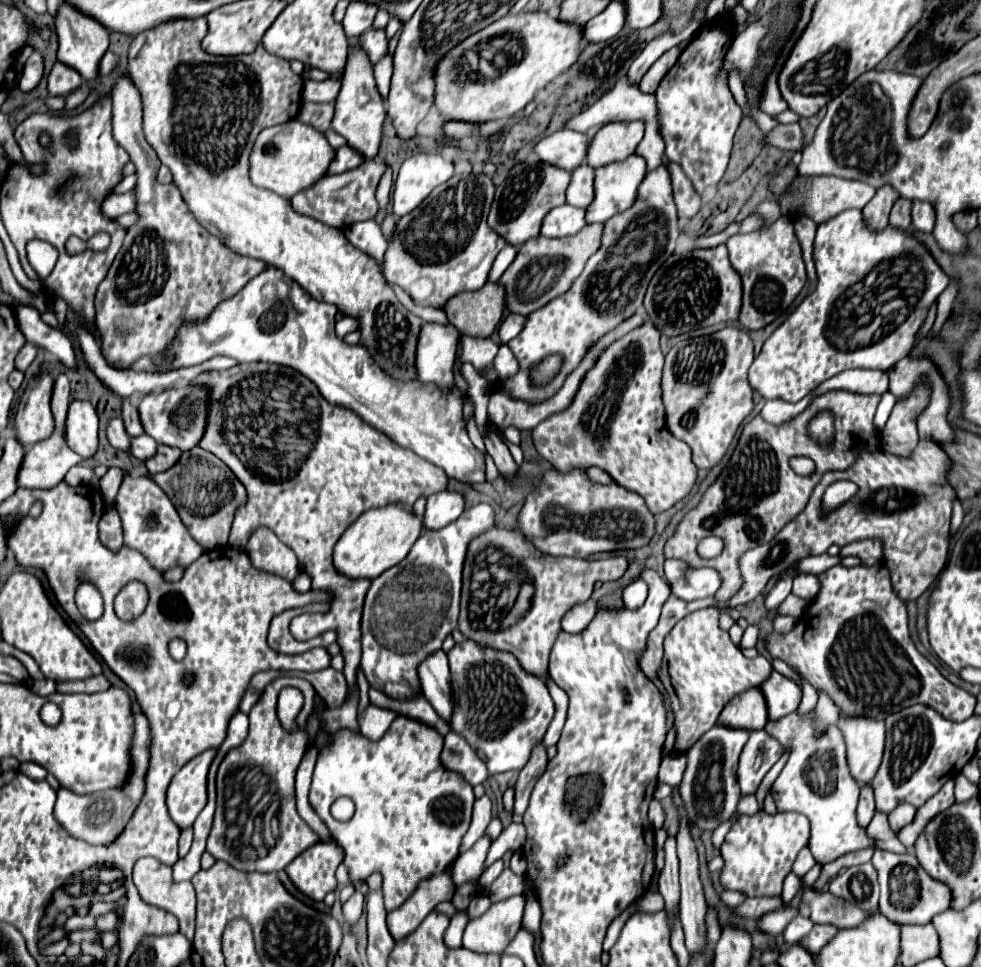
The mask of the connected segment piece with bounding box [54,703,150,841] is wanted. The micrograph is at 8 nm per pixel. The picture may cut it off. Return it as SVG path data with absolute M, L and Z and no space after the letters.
M136 703L132 705L132 715L134 715L134 737L132 737L132 745L130 745L130 773L128 773L126 783L120 789L96 791L96 793L88 793L88 795L78 795L74 791L68 791L66 787L58 789L58 801L54 807L54 817L76 839L96 841L96 817L100 817L100 813L126 813L127 824L134 813L134 809L140 803L140 797L142 797L145 789L146 769L148 769L150 760L150 731L148 731L146 717Z

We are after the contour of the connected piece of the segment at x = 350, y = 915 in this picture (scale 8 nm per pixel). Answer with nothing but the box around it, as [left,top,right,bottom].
[344,891,364,923]

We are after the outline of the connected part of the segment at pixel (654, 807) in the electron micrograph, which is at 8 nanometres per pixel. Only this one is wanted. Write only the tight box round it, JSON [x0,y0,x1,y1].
[648,800,664,829]

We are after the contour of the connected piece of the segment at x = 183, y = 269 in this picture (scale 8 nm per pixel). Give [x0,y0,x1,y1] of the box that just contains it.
[96,79,266,371]

